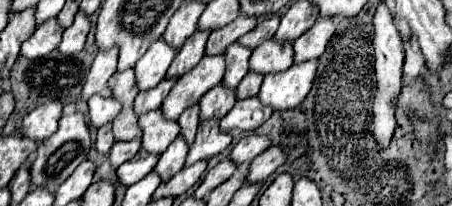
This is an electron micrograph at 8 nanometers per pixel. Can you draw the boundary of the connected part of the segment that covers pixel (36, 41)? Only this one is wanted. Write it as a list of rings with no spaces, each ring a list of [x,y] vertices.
[[[56,18],[46,20],[42,26],[36,28],[34,36],[30,36],[26,42],[22,42],[22,54],[26,58],[40,58],[50,54],[54,48],[58,48],[64,28],[58,24]]]

